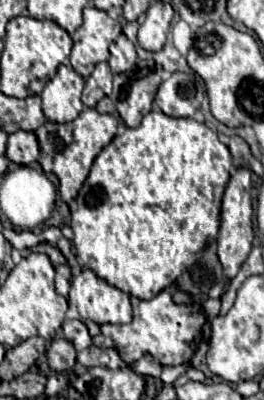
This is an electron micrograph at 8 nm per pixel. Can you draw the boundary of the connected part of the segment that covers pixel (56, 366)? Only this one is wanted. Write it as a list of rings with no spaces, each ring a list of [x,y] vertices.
[[[55,338],[47,350],[49,368],[53,372],[67,372],[75,366],[75,348],[65,338]]]

